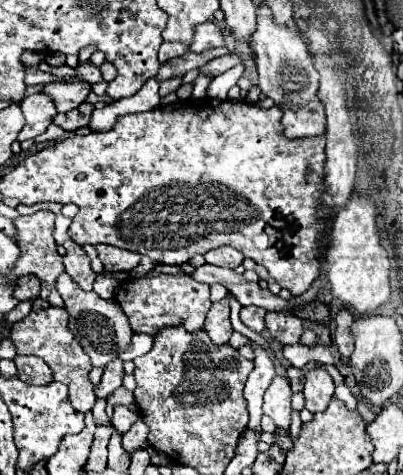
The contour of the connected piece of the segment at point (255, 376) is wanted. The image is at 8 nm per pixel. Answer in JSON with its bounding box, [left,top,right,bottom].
[244,344,276,434]

